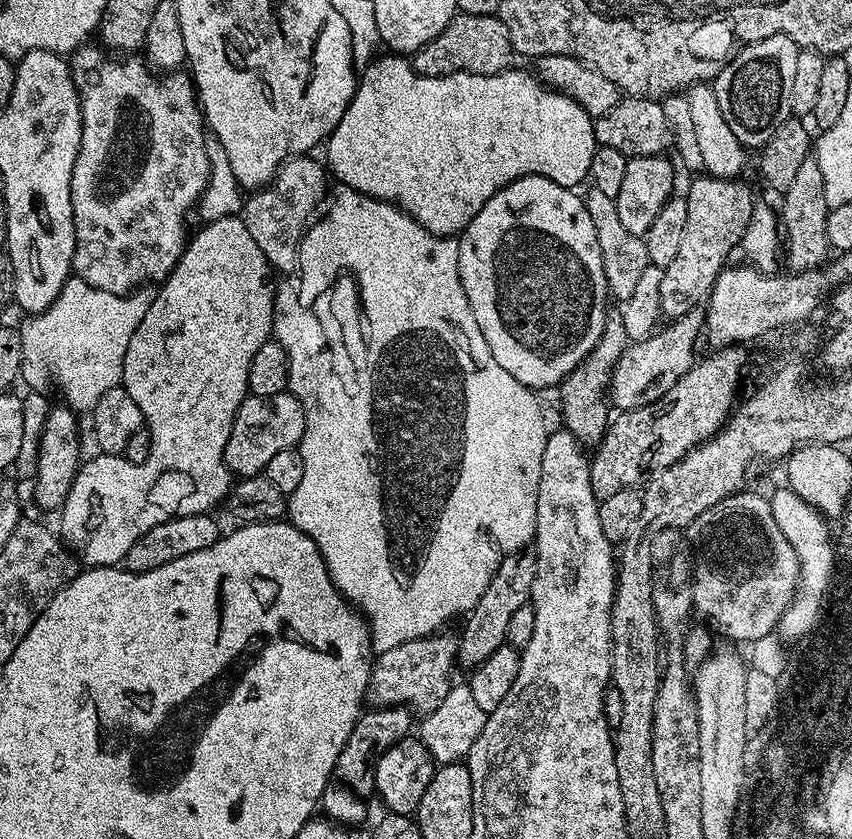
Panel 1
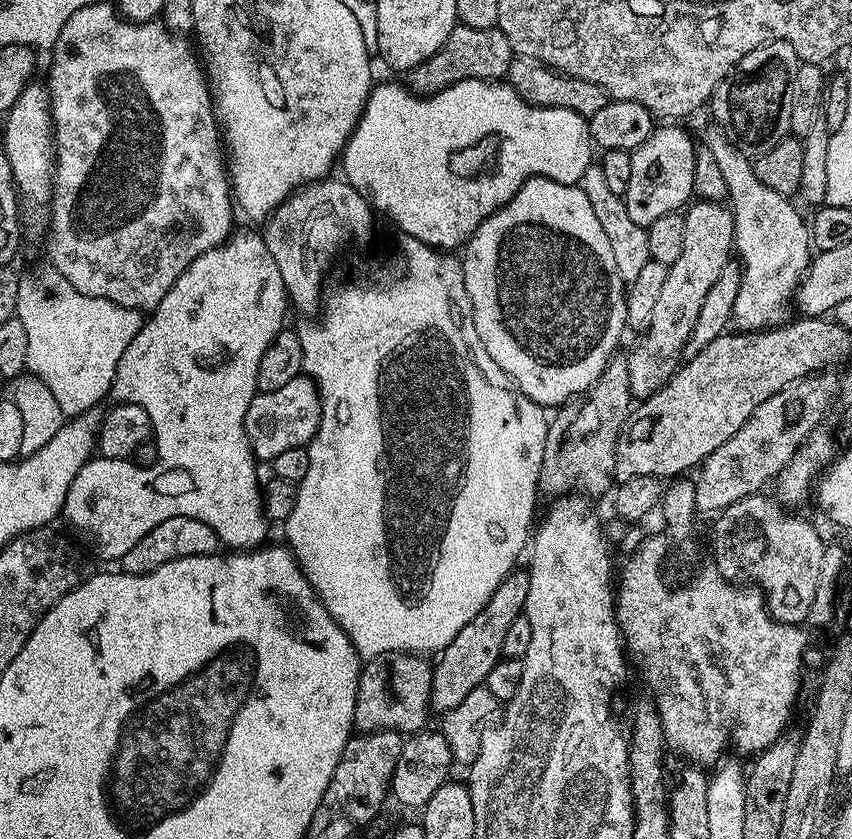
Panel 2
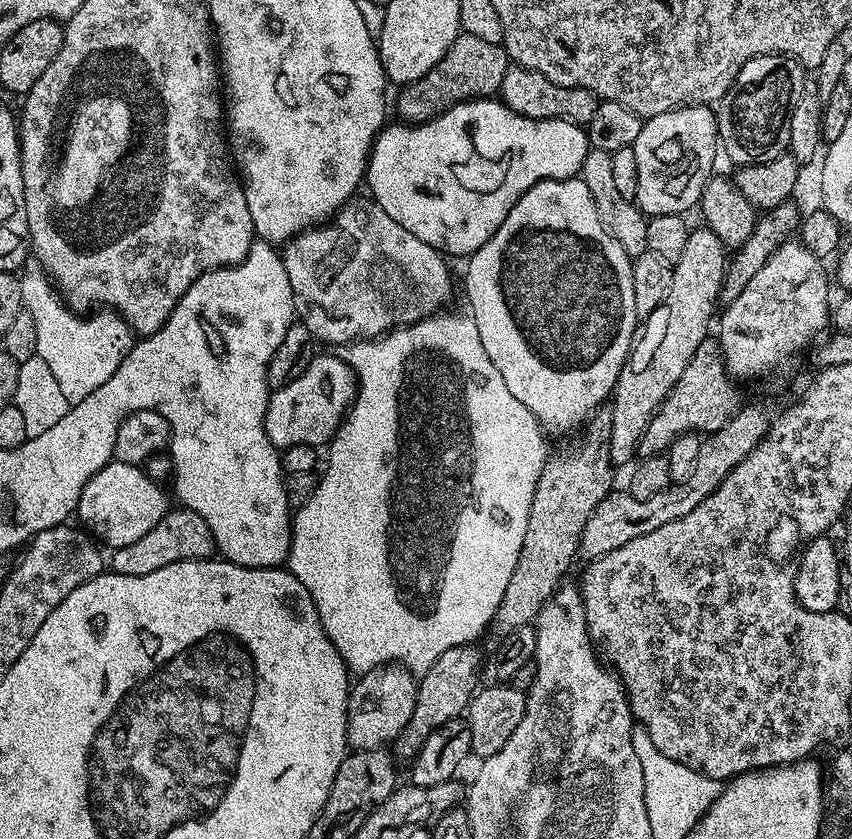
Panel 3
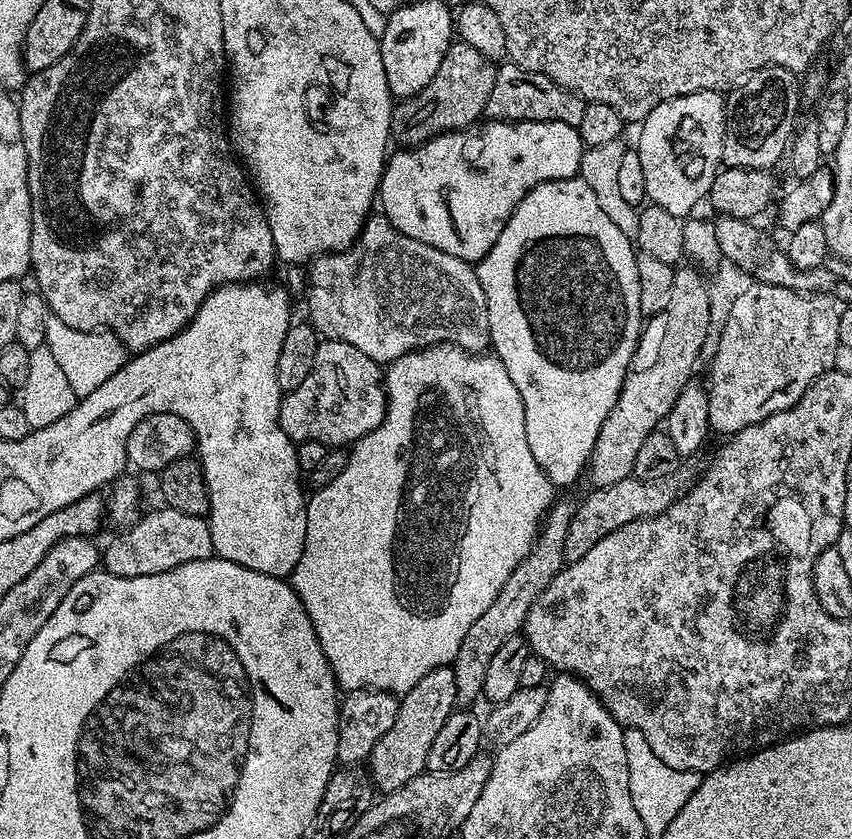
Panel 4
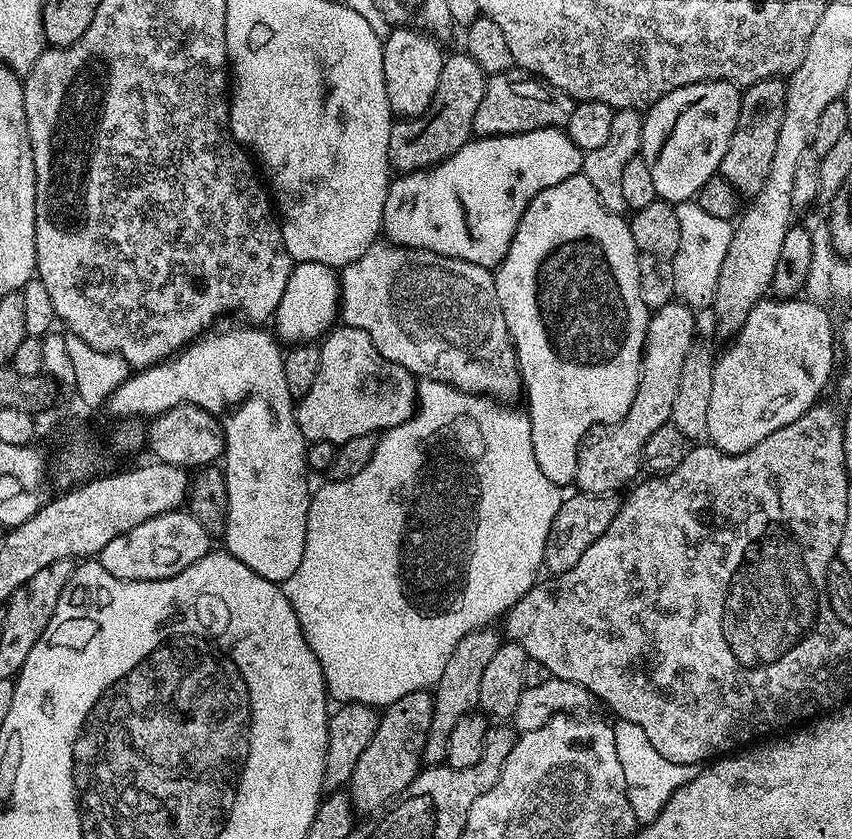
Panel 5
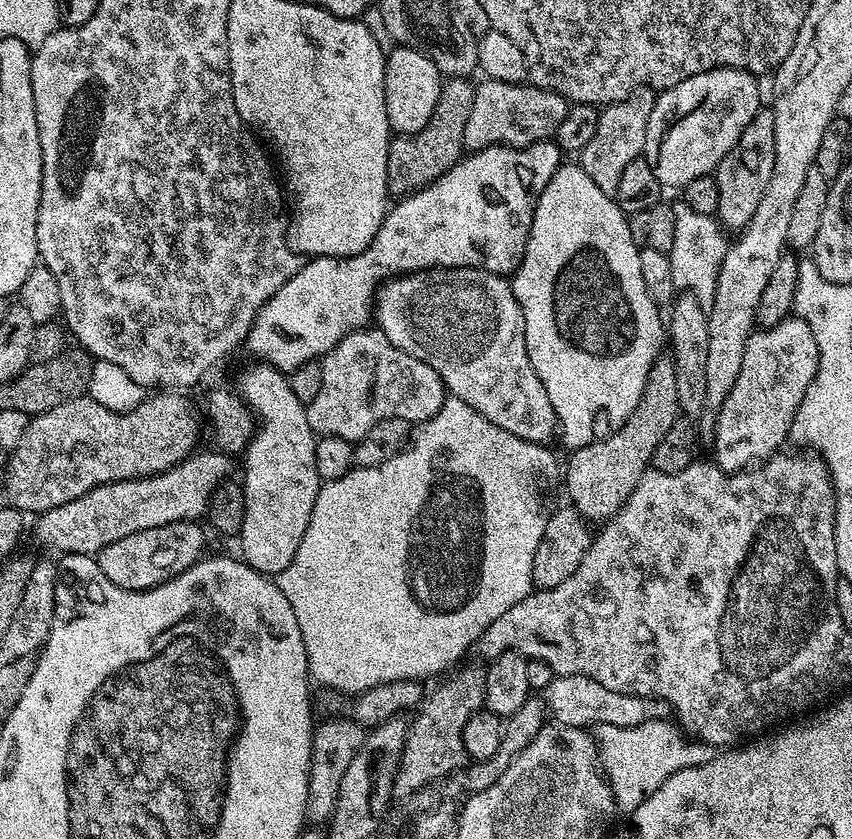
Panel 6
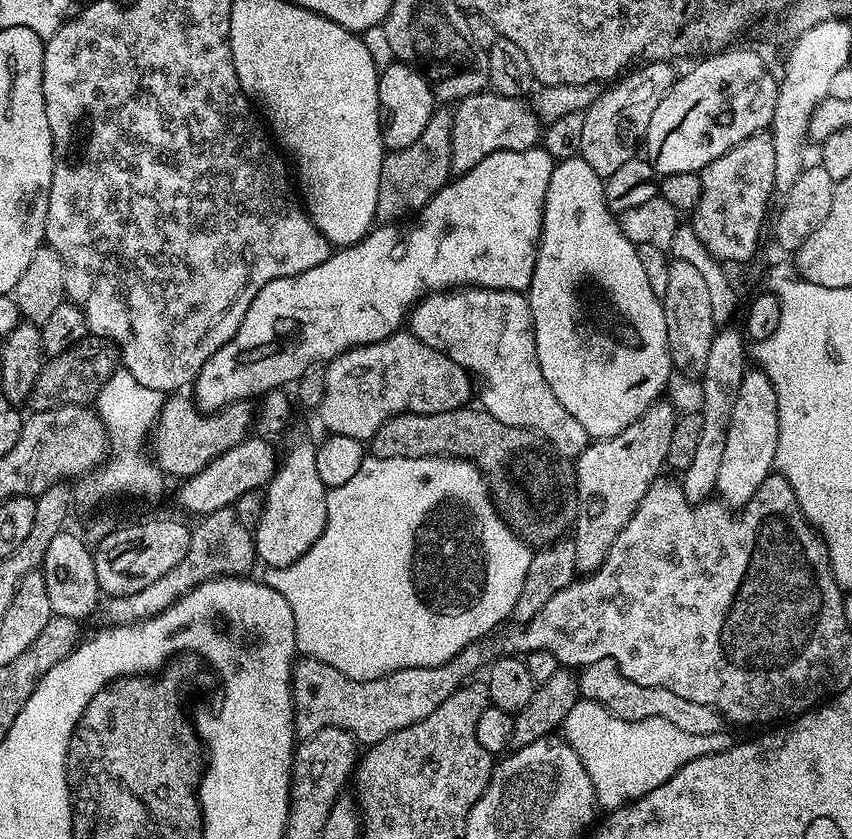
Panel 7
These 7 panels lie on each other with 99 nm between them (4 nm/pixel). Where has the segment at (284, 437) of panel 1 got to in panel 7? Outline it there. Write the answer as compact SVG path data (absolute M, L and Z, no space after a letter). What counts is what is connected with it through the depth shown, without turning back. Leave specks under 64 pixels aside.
M401 330L385 340L373 344L362 344L351 348L333 360L327 361L325 371L325 396L318 407L320 420L328 427L329 433L349 436L361 442L371 441L372 435L392 416L401 412L413 412L419 416L452 412L455 408L465 407L474 396L474 380L466 369L458 366L444 352L423 344L411 331Z

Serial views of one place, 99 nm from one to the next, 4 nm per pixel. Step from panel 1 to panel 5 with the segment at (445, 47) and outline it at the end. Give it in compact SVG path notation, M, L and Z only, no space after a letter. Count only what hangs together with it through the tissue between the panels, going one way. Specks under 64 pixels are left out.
M460 50L453 56L449 55L438 77L438 90L434 90L434 98L426 111L420 116L400 118L393 123L388 147L389 165L400 174L421 172L424 168L441 164L473 139L474 114L482 102L482 94L486 94L487 81L488 76L482 66L478 66L467 51Z

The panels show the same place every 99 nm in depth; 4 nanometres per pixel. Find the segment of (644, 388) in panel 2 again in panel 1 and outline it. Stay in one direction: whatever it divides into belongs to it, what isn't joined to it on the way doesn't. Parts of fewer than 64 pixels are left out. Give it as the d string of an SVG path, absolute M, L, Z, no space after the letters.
M700 174L693 180L696 181L686 191L686 226L678 255L662 274L660 310L668 318L686 315L708 300L715 280L729 263L728 255L744 243L754 207L752 192L743 184L743 179L727 180Z

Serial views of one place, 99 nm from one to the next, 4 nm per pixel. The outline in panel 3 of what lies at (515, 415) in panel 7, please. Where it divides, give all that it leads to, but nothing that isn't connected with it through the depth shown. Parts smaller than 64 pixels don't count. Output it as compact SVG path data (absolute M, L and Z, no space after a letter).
M353 198L349 200L323 226L307 228L304 232L299 232L296 239L289 240L282 248L286 278L290 278L290 290L294 294L296 320L304 324L312 337L320 342L325 340L328 344L341 344L341 346L344 346L361 338L382 336L386 332L391 332L393 328L403 328L410 324L417 324L419 320L425 320L426 317L441 311L447 305L444 303L452 296L452 272L448 269L449 261L445 259L442 253L437 248L426 246L426 242L422 242L422 238L414 238L414 234L410 234L410 230L398 226L398 222L394 222L394 218L390 218L390 214L386 214L386 210L382 210L382 206L378 206L375 200L371 198L360 199Z

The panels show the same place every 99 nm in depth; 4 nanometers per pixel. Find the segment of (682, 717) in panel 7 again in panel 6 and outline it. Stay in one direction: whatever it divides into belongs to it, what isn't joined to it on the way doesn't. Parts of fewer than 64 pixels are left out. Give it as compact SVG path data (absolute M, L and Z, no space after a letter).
M582 674L569 676L553 675L548 688L543 689L542 699L546 705L546 712L552 716L557 725L565 728L591 729L598 724L610 726L638 726L647 720L658 720L669 715L670 709L665 700L651 700L645 696L631 696L618 694L614 690L606 690L602 682L594 682L594 678Z

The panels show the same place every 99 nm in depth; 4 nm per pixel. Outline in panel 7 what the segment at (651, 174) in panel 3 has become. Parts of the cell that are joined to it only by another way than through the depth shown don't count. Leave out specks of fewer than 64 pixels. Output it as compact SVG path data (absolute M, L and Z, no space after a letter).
M740 46L705 55L696 62L701 64L694 65L686 74L684 72L662 98L662 102L658 103L647 132L646 159L661 177L683 172L699 173L700 169L714 162L714 158L726 154L726 150L738 146L738 142L750 138L750 134L763 132L771 125L776 105L777 77L768 73L768 68L758 53L751 52L748 48L736 47Z

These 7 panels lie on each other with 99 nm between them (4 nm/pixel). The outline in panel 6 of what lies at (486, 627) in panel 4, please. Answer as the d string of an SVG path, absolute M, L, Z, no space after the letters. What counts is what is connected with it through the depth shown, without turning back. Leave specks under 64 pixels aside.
M476 663L477 665L467 664L457 667L451 675L444 678L449 678L449 680L441 679L439 681L441 684L433 692L431 689L425 695L415 713L417 716L411 717L406 746L402 750L400 769L396 775L395 791L397 793L419 793L432 786L428 784L434 783L435 780L443 781L465 767L466 757L462 746L462 730L466 730L466 722L470 722L473 714L484 708L486 698L485 669L479 663Z

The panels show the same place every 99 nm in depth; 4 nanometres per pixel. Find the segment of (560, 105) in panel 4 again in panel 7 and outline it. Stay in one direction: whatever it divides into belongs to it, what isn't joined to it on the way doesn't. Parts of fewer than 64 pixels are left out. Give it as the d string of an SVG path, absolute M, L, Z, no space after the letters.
M485 90L478 94L470 94L470 98L459 101L452 115L452 133L450 134L450 158L453 173L469 172L482 158L495 152L521 152L537 147L542 140L542 121L531 107L524 105L523 99L514 96L501 96L500 93Z

